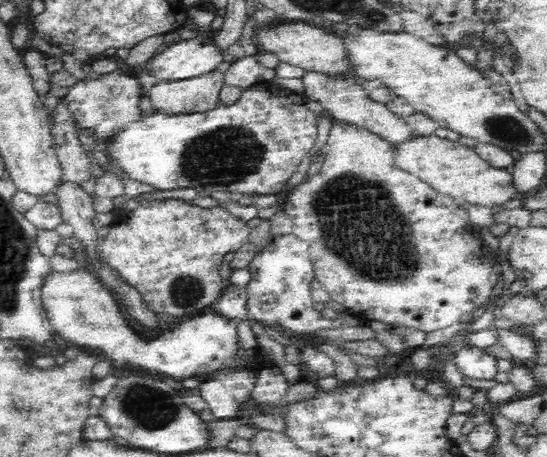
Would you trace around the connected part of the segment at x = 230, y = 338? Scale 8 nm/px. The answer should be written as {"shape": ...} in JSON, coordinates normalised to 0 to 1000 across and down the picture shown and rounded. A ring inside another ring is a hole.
{"shape":[[[143,586],[139,593],[124,593],[124,597],[108,597],[106,593],[91,593],[80,606],[80,615],[77,619],[77,641],[73,643],[77,672],[80,674],[82,687],[86,689],[86,698],[95,709],[95,716],[102,731],[108,731],[112,737],[115,737],[122,748],[128,748],[128,755],[132,759],[150,766],[161,766],[161,768],[172,768],[174,772],[185,772],[190,779],[190,786],[196,786],[197,790],[205,794],[214,794],[218,799],[238,799],[238,794],[245,794],[245,799],[252,799],[258,807],[278,807],[278,812],[296,812],[296,816],[303,816],[303,821],[311,821],[311,825],[316,825],[318,829],[333,829],[333,825],[358,825],[358,821],[373,821],[380,818],[388,829],[384,834],[377,834],[377,838],[369,838],[369,842],[364,845],[366,851],[366,864],[380,877],[380,886],[384,888],[386,899],[389,902],[391,912],[395,917],[424,917],[424,912],[433,912],[435,908],[442,908],[442,904],[431,904],[435,895],[439,895],[439,877],[446,877],[450,869],[459,869],[461,864],[453,864],[453,860],[459,860],[461,849],[466,840],[466,816],[472,812],[475,803],[479,803],[486,792],[505,792],[501,788],[490,786],[486,777],[481,777],[481,790],[479,794],[472,794],[472,803],[468,803],[468,812],[464,816],[446,816],[446,812],[420,812],[420,807],[426,807],[428,801],[431,801],[431,807],[435,801],[444,801],[442,794],[439,799],[428,799],[428,790],[442,790],[435,788],[435,781],[428,781],[428,772],[435,772],[435,746],[433,746],[433,716],[437,705],[433,700],[426,698],[413,698],[411,694],[406,694],[400,685],[395,685],[391,678],[378,678],[373,687],[360,689],[353,696],[336,696],[344,698],[344,702],[336,702],[336,707],[329,707],[329,711],[322,711],[314,724],[300,724],[300,729],[291,729],[289,733],[282,737],[271,737],[271,742],[263,742],[263,735],[256,737],[256,733],[249,733],[245,729],[245,720],[234,711],[234,702],[230,696],[227,696],[223,687],[223,678],[219,678],[216,663],[212,661],[212,654],[201,637],[190,632],[190,626],[181,615],[179,606],[172,602],[172,597],[165,595],[163,589],[146,589]]]}

